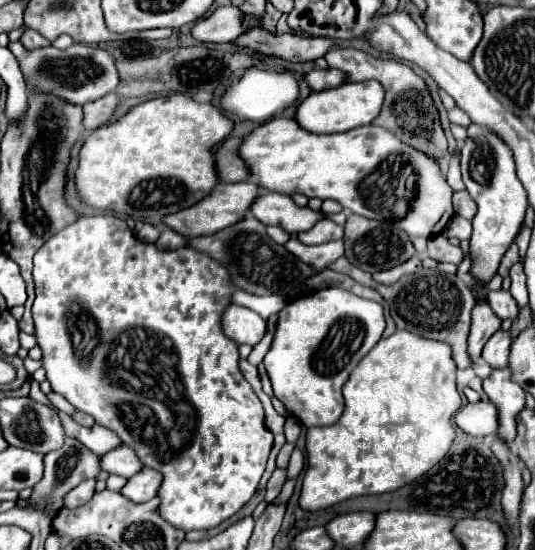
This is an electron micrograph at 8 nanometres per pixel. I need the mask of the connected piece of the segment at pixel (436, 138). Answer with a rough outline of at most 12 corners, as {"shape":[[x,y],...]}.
{"shape":[[333,49],[329,69],[385,89],[373,121],[409,147],[447,155],[427,83],[395,59]]}

